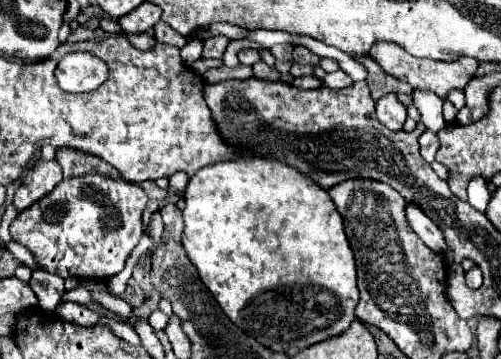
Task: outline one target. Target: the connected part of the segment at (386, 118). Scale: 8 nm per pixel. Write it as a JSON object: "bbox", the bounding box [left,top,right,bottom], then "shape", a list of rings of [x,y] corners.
{"bbox":[376,93,408,131],"shape":[[[390,93],[376,101],[376,117],[390,131],[402,131],[408,115],[406,115],[406,107],[396,99],[394,93]]]}

